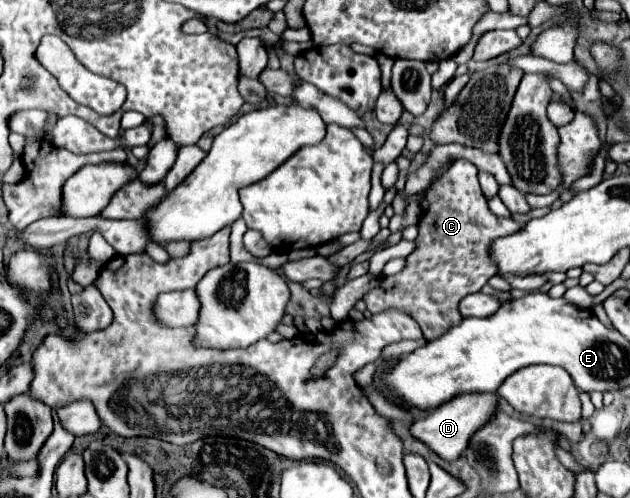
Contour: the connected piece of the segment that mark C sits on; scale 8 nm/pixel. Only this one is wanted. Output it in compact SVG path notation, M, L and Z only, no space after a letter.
M456 161L448 173L426 189L428 207L418 219L416 249L406 257L406 267L396 275L382 277L380 285L362 297L372 315L392 307L404 309L420 325L426 341L444 335L462 321L458 313L460 299L480 291L496 275L496 265L488 259L488 245L492 239L520 229L514 219L500 219L490 213L476 175L478 171L472 163Z

